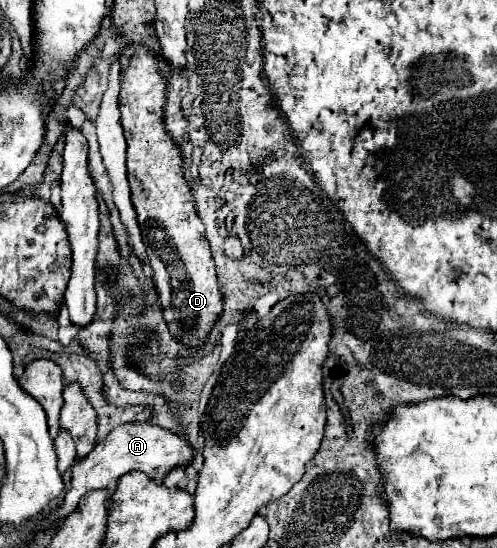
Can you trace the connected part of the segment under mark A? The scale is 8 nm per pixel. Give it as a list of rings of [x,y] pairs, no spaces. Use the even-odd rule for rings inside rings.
[[[148,422],[122,424],[122,426],[114,428],[102,442],[98,442],[94,446],[94,450],[90,452],[90,456],[78,460],[72,466],[72,478],[70,478],[72,486],[66,492],[62,504],[54,512],[50,512],[50,516],[44,518],[44,522],[34,532],[52,528],[56,522],[62,522],[68,514],[72,514],[78,508],[78,502],[86,492],[90,492],[90,490],[114,490],[114,484],[118,482],[118,478],[124,476],[126,472],[138,470],[138,472],[144,472],[148,478],[158,478],[158,476],[162,478],[174,466],[188,462],[190,456],[192,456],[192,448],[182,438],[178,438],[178,434],[174,434],[170,430],[152,426]]]

